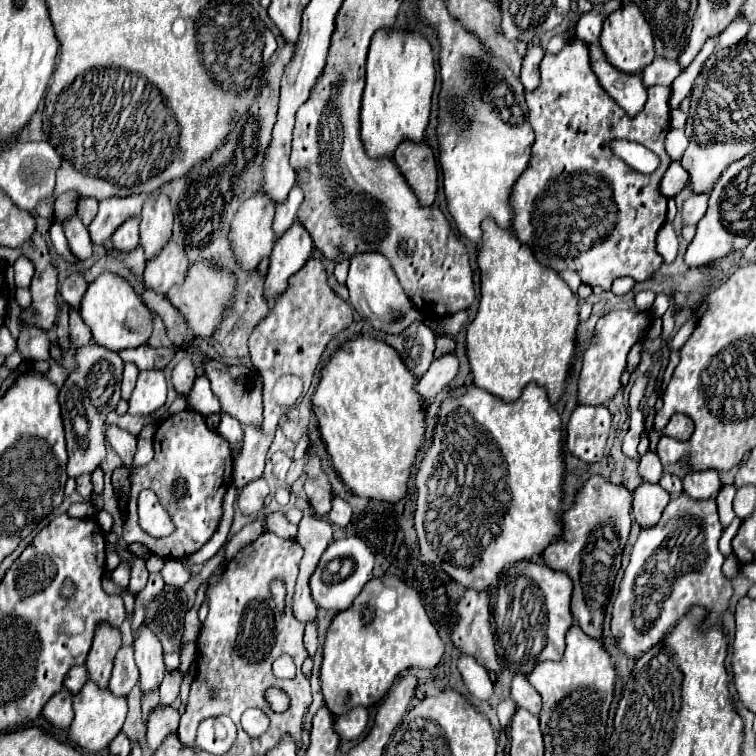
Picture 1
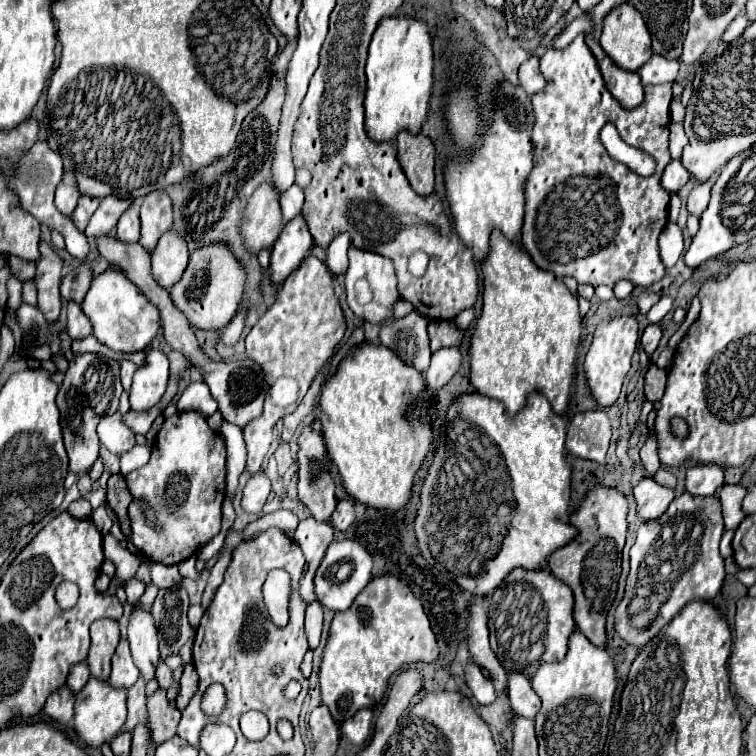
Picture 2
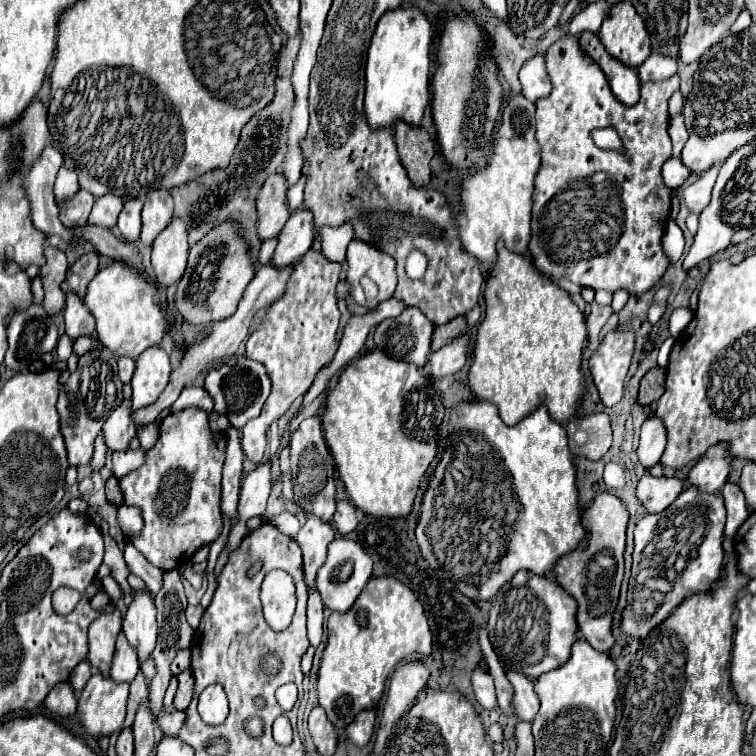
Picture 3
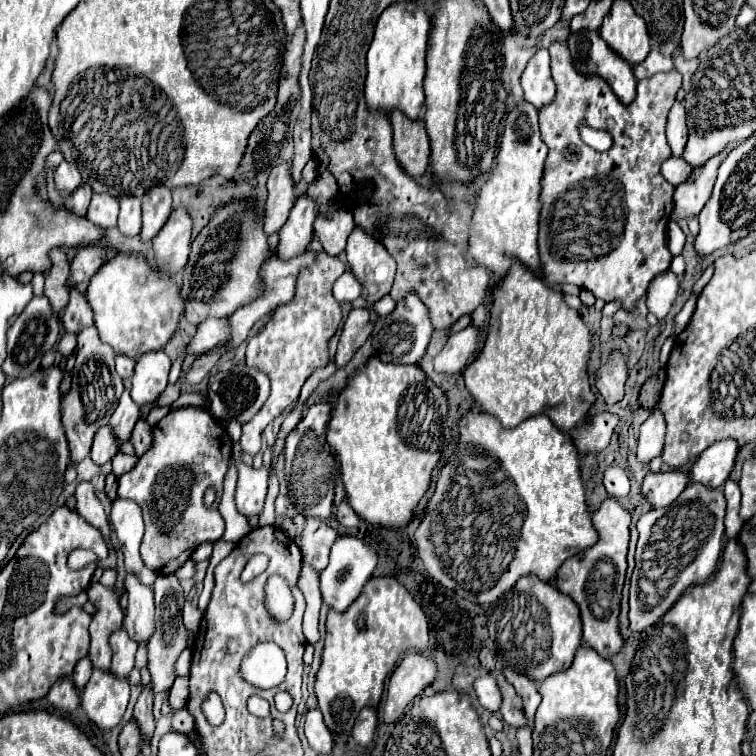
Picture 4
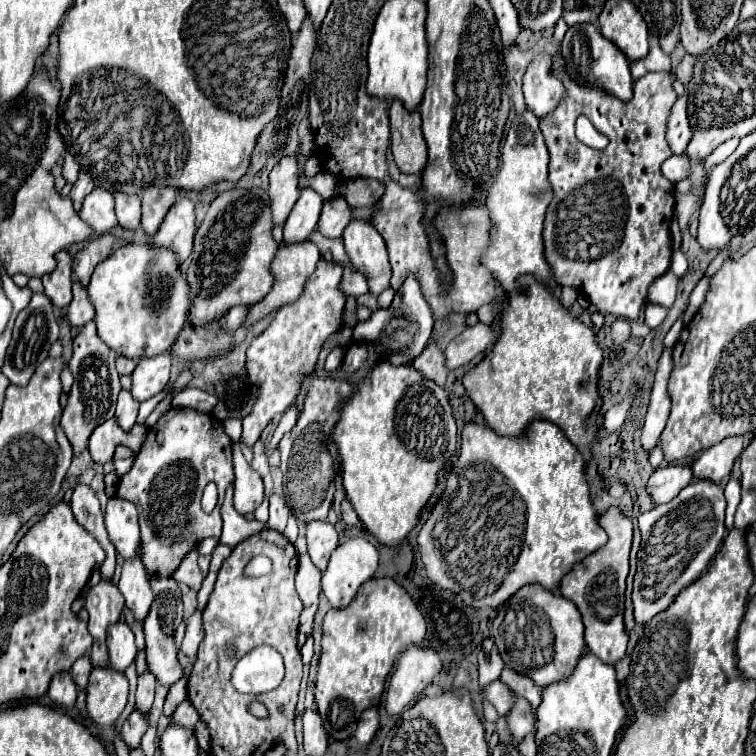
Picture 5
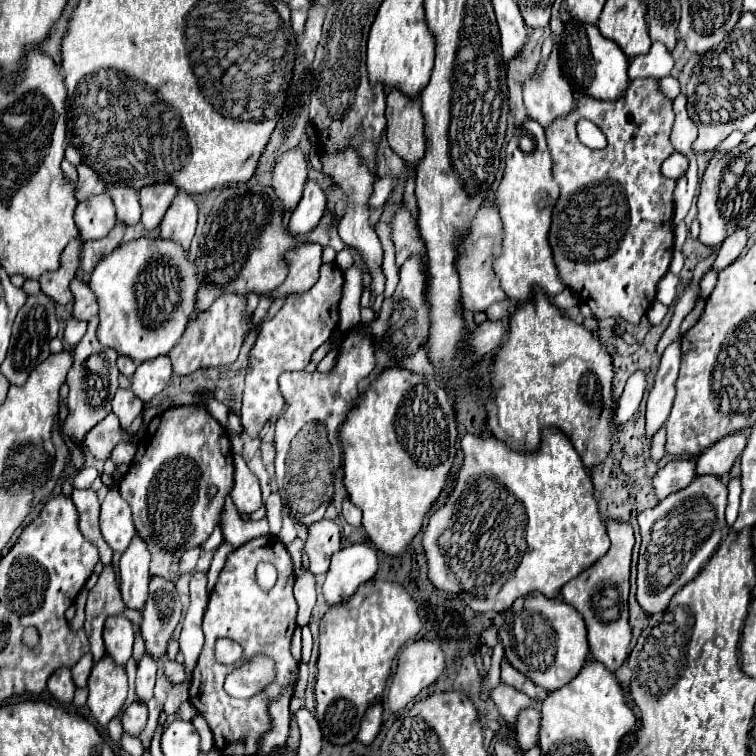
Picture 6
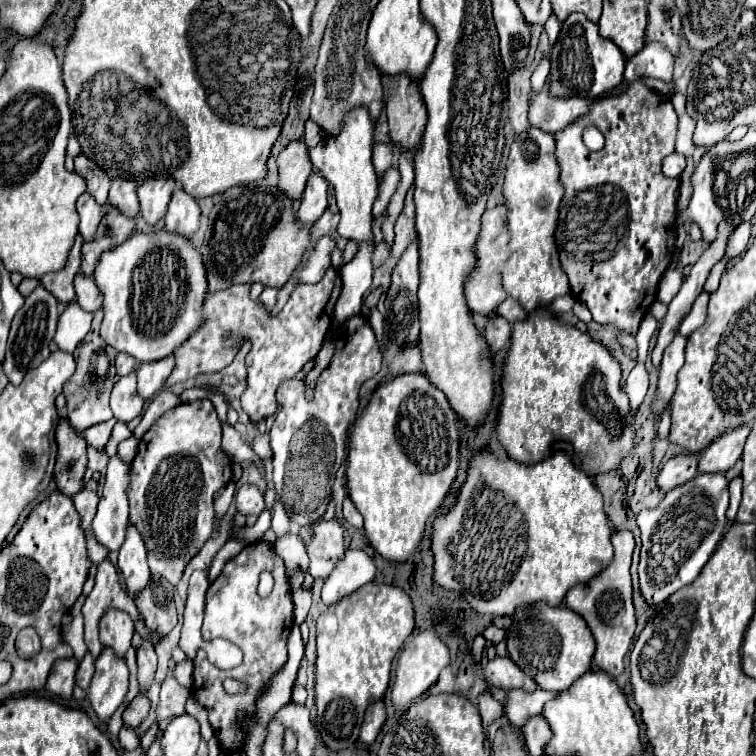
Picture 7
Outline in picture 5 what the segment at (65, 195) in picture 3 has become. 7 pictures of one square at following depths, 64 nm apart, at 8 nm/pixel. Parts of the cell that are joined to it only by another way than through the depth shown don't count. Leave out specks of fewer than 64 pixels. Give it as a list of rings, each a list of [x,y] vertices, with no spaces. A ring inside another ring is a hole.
[[[66,154],[64,164],[62,164],[62,176],[64,176],[64,180],[72,186],[78,180],[78,174],[80,174],[80,166],[76,164],[76,160],[72,160],[72,156]]]

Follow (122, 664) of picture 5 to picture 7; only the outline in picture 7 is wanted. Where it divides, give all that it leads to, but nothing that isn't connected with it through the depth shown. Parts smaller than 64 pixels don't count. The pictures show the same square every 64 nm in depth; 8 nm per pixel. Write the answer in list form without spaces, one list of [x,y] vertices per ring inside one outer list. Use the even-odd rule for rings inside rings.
[[[122,610],[106,612],[100,620],[100,642],[106,648],[112,648],[118,658],[124,658],[134,634],[132,618]]]

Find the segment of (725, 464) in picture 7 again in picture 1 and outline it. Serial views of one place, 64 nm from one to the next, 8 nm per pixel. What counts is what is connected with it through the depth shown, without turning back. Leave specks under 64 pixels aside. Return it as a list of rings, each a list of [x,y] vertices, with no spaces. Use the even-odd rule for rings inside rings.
[[[704,470],[704,472],[690,472],[682,480],[684,492],[692,500],[708,500],[714,498],[720,490],[720,474],[716,470]]]

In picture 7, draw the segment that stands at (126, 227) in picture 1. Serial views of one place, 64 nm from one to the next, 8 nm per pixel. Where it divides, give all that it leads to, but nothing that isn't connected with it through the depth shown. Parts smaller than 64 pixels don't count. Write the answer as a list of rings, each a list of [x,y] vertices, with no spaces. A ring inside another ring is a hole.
[[[112,180],[108,202],[118,208],[124,216],[138,216],[138,196],[136,196],[136,184],[132,180]]]

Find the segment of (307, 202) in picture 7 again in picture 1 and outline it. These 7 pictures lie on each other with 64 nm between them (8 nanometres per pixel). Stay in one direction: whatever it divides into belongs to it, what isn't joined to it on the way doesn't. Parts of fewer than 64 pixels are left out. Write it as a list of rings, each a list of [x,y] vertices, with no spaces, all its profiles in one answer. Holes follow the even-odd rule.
[[[294,222],[282,238],[276,240],[276,246],[270,254],[270,268],[266,274],[266,282],[264,282],[264,298],[278,298],[284,294],[284,290],[288,288],[288,278],[292,274],[296,274],[306,260],[310,258],[314,246],[312,246],[312,238],[306,232],[306,228],[298,222]]]

